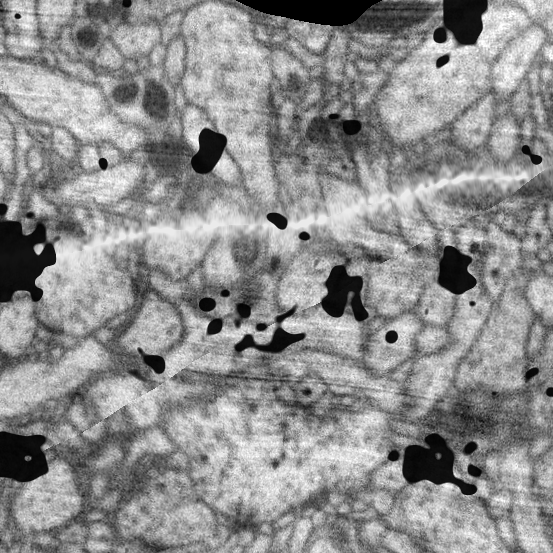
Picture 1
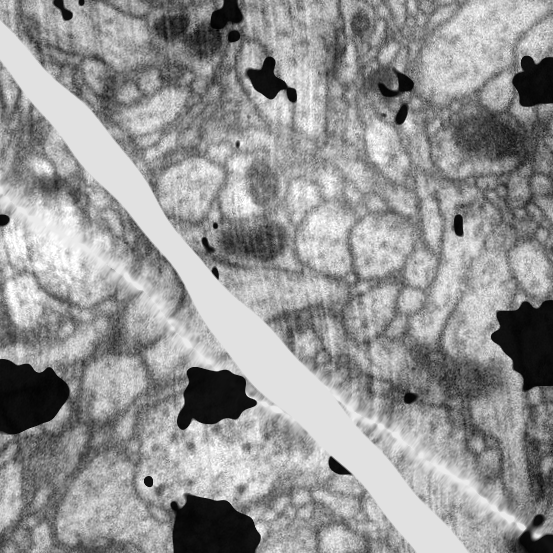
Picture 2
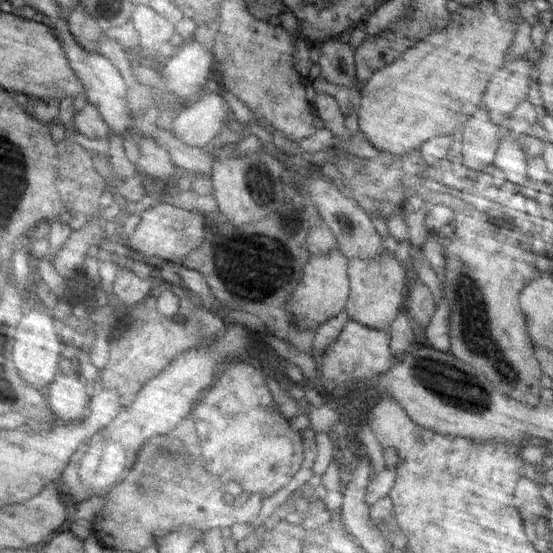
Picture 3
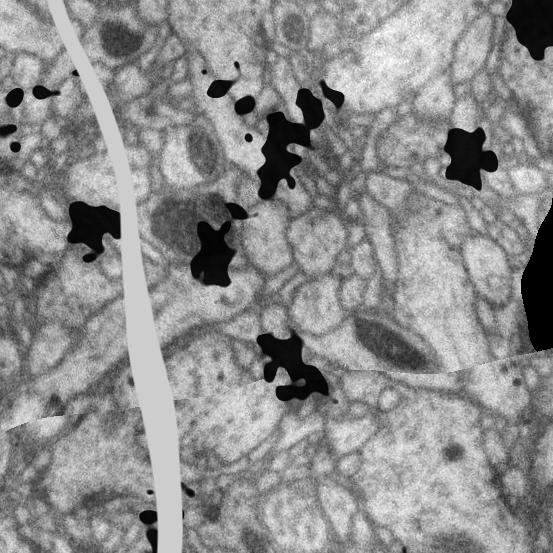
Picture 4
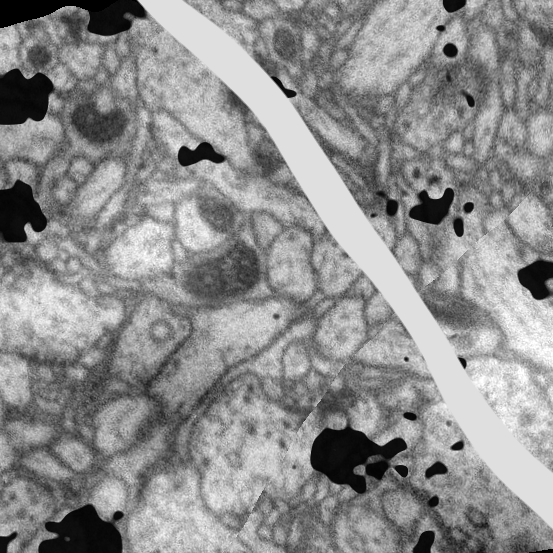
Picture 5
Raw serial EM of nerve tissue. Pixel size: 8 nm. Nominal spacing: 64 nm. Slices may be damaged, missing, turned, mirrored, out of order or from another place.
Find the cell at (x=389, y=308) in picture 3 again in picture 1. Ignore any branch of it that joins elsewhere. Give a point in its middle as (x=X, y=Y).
(x=398, y=273)

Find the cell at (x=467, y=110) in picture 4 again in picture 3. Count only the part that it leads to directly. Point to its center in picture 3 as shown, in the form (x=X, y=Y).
(x=510, y=158)

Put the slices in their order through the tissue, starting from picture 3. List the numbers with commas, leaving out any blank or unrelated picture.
3, 4, 5, 2, 1

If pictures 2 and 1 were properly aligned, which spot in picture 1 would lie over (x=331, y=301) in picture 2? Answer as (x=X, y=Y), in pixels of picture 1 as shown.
(x=339, y=342)

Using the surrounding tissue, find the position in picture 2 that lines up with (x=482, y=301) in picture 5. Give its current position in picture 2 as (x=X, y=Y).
(x=459, y=351)

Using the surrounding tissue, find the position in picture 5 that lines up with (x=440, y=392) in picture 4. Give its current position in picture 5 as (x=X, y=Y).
(x=498, y=359)

